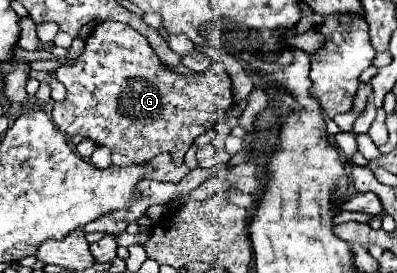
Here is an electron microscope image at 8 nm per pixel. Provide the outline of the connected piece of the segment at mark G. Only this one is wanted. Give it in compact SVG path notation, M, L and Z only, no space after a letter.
M113 20L97 24L85 40L83 54L73 64L57 68L55 74L67 90L67 98L53 104L53 122L67 136L81 134L99 146L107 146L111 150L111 164L115 166L145 162L163 152L169 152L173 162L183 162L183 156L195 138L223 120L233 106L231 78L221 62L211 64L211 68L201 74L177 74L157 58L145 36L127 24Z

